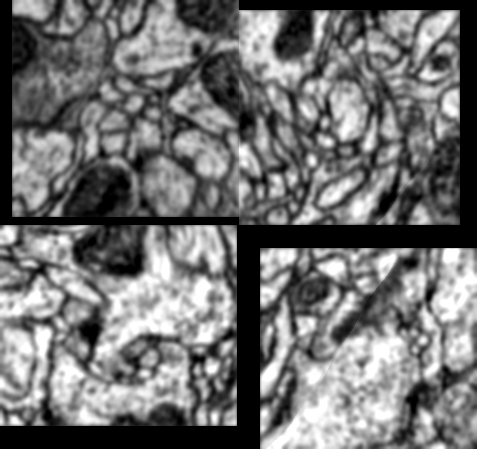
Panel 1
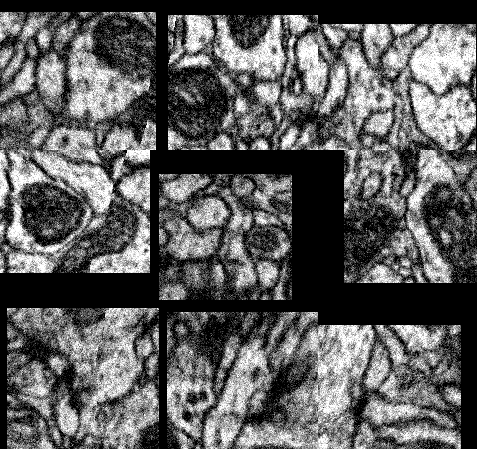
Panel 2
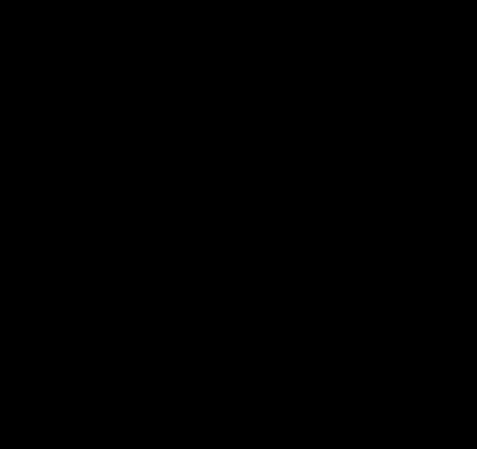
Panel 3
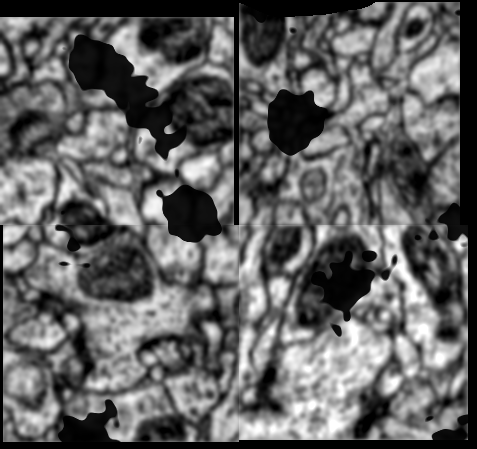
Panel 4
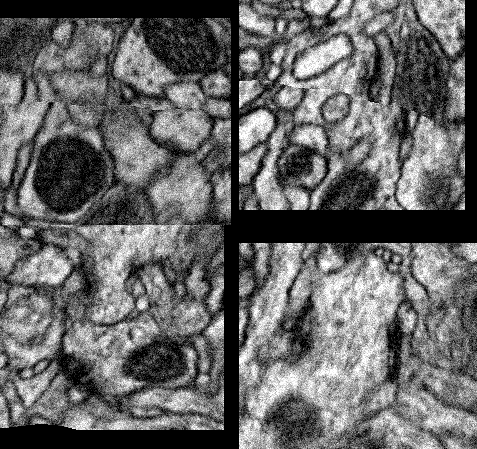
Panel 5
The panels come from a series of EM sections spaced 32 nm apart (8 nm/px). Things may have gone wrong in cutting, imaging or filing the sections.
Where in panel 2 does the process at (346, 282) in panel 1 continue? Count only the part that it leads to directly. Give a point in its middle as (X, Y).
(265, 219)

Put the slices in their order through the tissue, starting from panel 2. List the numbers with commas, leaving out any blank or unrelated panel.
2, 4, 5, 1

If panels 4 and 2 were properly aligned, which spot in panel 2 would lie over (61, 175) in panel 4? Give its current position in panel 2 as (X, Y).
(13, 161)

